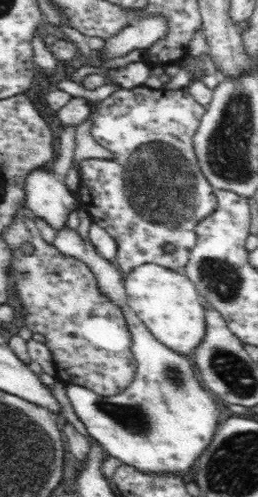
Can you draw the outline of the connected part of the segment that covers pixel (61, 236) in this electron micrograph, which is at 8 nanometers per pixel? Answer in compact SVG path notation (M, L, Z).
M65 224L57 230L52 244L57 247L58 252L84 262L95 275L100 293L105 298L111 299L117 307L120 307L132 336L132 351L134 352L135 364L138 366L134 382L122 394L113 397L100 396L83 386L66 385L65 392L75 414L87 429L88 436L93 436L95 440L99 440L101 446L111 456L121 458L123 462L137 468L138 472L187 474L196 465L195 460L207 449L211 438L213 438L213 432L217 428L217 422L222 421L222 418L219 420L219 414L217 414L217 410L221 410L221 407L215 406L213 398L209 396L211 392L205 392L205 388L201 388L203 384L199 384L200 380L195 378L195 367L191 366L187 356L179 356L178 352L162 345L153 336L153 333L149 332L149 328L137 316L137 313L129 308L129 304L126 302L125 283L123 283L125 274L113 264L112 260L103 257L99 250L95 249L95 245L89 240L89 237L83 238L79 230Z

